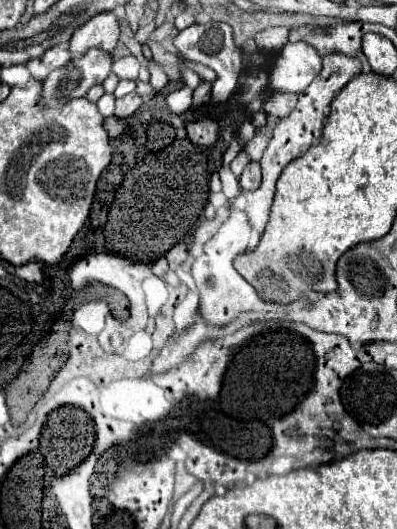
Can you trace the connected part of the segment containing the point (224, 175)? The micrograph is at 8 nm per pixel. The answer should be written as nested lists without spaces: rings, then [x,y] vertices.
[[[223,167],[219,169],[219,179],[221,179],[221,185],[223,185],[223,195],[227,197],[227,201],[233,201],[237,195],[239,195],[239,181],[237,177],[231,173],[229,167]]]

